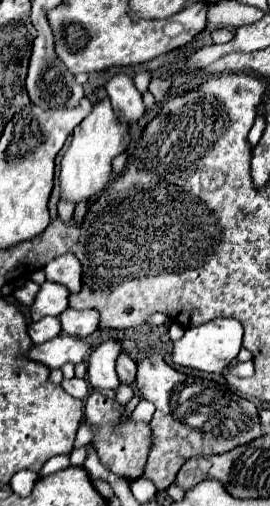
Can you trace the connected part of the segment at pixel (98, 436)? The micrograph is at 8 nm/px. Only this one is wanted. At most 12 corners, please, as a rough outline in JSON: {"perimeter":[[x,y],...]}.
{"perimeter":[[99,392],[85,400],[101,464],[121,478],[143,476],[153,446],[147,422],[115,438],[125,406]]}

